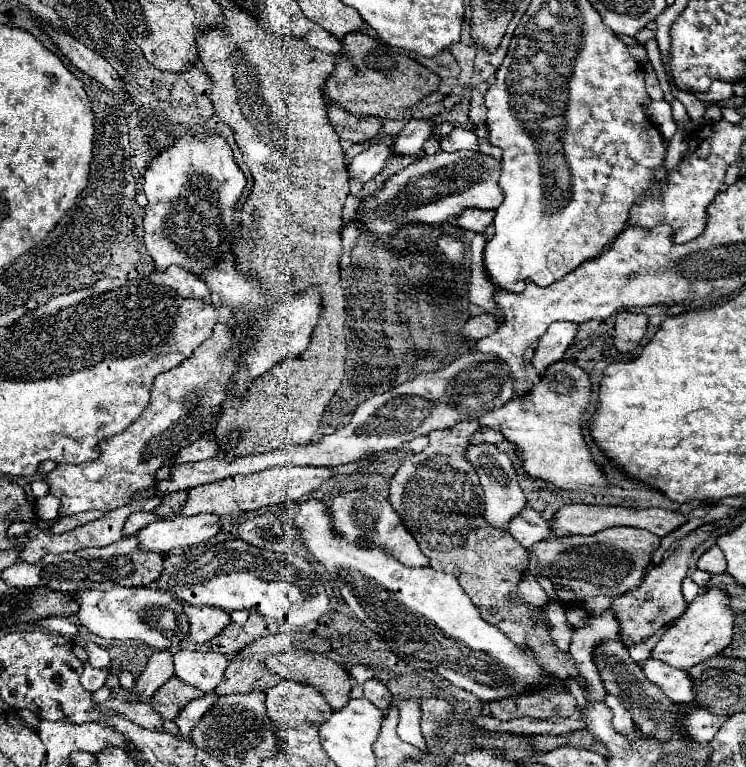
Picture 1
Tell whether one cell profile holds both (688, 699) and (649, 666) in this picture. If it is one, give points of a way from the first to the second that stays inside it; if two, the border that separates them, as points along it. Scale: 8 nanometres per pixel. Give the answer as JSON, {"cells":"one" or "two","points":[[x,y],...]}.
{"cells":"one","points":[[666,688]]}

